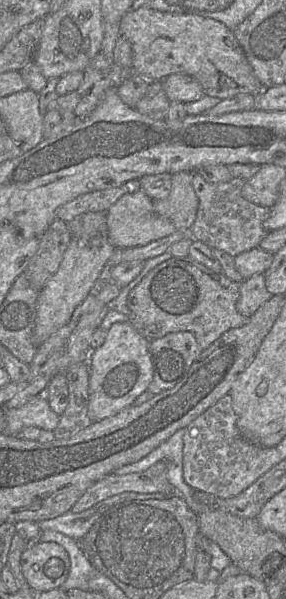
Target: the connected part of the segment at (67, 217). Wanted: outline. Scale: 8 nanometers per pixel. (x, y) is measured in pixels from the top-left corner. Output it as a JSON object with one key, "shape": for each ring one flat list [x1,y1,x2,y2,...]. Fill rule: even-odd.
{"shape":[[132,179,121,186,96,190,82,194,61,205,56,210,56,217,69,222,87,212,106,212,120,197,141,189,139,179]]}

